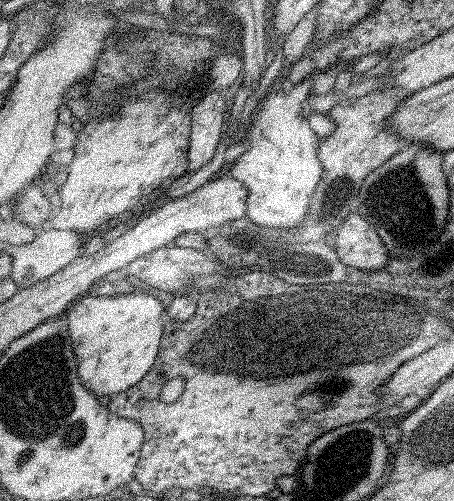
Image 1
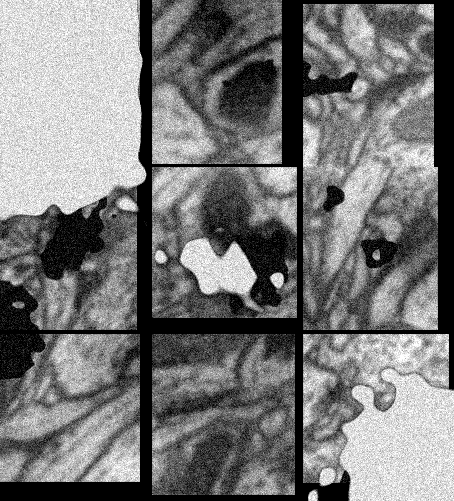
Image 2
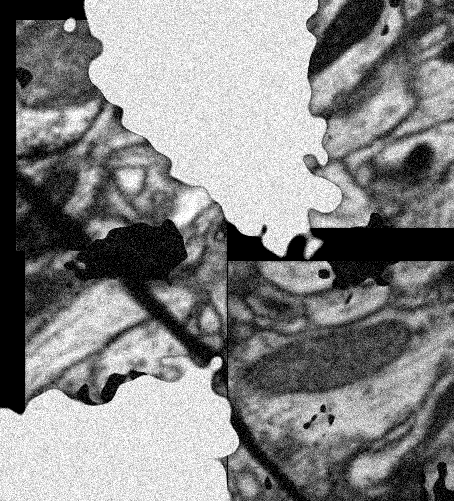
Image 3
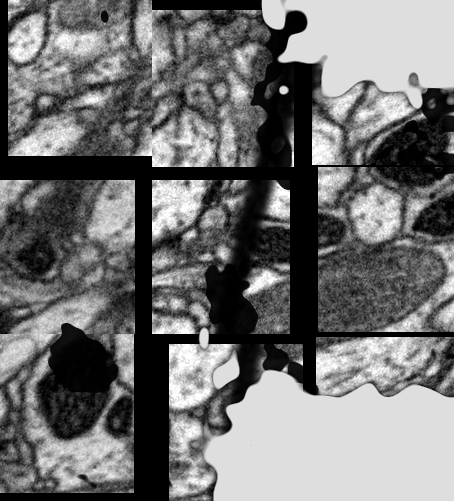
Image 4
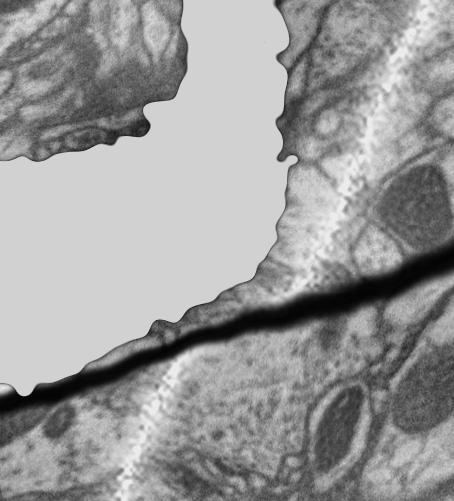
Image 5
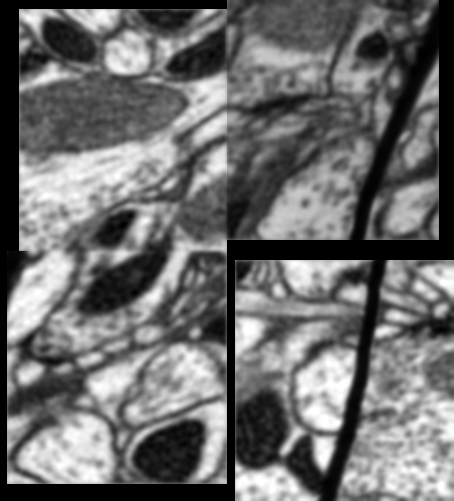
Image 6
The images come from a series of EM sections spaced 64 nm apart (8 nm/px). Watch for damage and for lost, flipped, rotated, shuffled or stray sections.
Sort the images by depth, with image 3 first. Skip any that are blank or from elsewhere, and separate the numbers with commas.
3, 2, 6, 4, 5, 1

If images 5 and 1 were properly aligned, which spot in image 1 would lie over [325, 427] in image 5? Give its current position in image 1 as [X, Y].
[332, 454]

